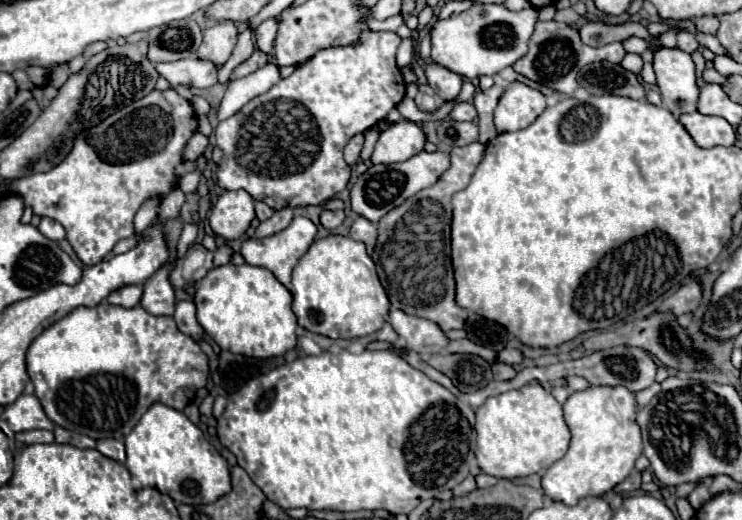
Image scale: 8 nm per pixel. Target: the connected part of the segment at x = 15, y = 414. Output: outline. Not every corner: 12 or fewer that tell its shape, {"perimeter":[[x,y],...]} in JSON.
{"perimeter":[[34,395],[6,405],[4,419],[16,433],[54,429]]}

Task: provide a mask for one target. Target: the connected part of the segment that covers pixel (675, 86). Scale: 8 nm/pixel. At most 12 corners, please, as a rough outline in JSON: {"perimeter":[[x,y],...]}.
{"perimeter":[[662,47],[654,55],[664,107],[696,113],[700,87],[692,57]]}

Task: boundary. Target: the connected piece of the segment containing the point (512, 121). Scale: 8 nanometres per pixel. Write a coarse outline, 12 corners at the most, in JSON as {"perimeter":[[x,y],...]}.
{"perimeter":[[510,83],[494,111],[498,133],[528,127],[546,97]]}

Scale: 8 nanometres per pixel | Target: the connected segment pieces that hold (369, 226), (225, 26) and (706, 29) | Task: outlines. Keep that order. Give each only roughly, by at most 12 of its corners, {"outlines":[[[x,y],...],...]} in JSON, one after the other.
{"outlines":[[[358,217],[350,237],[374,251],[378,229],[372,221]],[[232,21],[204,31],[198,59],[226,65],[238,39]],[[714,15],[698,17],[696,29],[716,33],[718,19]]]}

